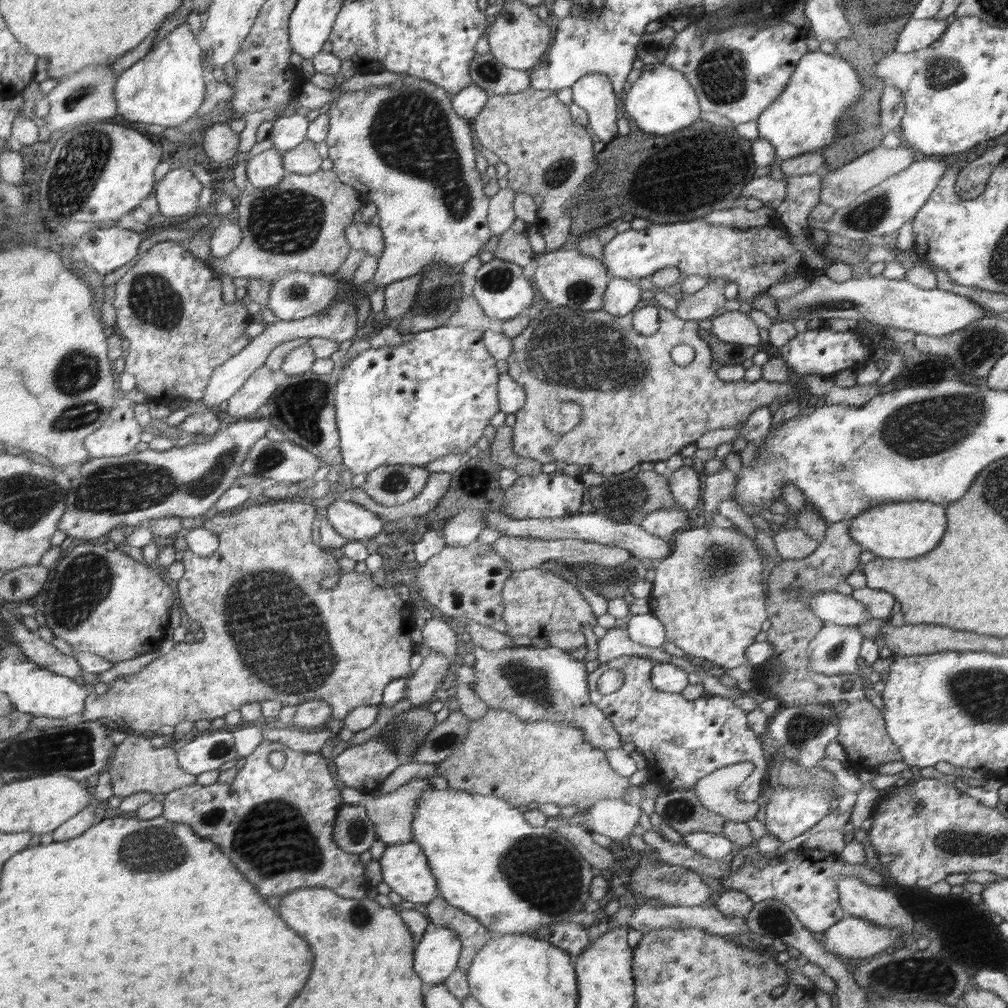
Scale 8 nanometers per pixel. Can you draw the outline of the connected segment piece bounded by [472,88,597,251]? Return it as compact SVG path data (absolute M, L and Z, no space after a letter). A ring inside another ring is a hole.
M529 90L503 96L490 96L488 103L480 114L473 118L472 127L476 129L476 138L480 146L494 151L500 161L508 166L508 188L515 193L539 194L543 197L541 208L537 212L537 230L545 241L545 250L559 249L568 242L570 236L570 214L566 212L568 200L576 204L584 204L592 196L592 182L589 178L597 168L594 154L592 154L592 138L584 130L584 126L576 124L570 116L569 105L564 104L554 91Z

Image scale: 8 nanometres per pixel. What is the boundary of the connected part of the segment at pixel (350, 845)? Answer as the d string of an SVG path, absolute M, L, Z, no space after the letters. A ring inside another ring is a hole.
M345 804L336 819L335 843L346 852L360 855L377 839L375 826L360 805Z

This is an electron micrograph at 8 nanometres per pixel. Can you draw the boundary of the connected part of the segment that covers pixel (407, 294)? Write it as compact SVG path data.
M420 274L388 284L384 290L384 316L392 319L408 314L414 303L414 295L418 291L418 283L422 281Z

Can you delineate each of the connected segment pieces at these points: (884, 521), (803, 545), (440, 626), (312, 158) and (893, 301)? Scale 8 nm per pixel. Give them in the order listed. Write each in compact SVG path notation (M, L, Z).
M927 501L883 503L850 520L850 533L864 549L882 558L909 560L928 555L934 550L946 532L946 506Z
M793 521L782 526L772 536L772 540L783 560L802 560L810 556L819 545L818 540L806 536L806 532L800 530Z
M438 617L425 620L422 628L422 642L431 652L440 652L448 658L450 663L458 661L456 657L456 632Z
M305 139L292 151L283 152L283 164L288 174L311 175L320 169L322 157L317 150L317 144Z
M825 274L810 277L810 285L790 298L776 299L778 318L781 322L795 319L810 319L816 325L823 325L831 318L852 318L857 321L866 319L881 326L894 326L898 330L912 330L916 334L946 336L970 326L976 320L992 318L999 314L986 311L980 303L960 293L946 289L920 288L904 279L890 280L882 276L850 279L838 284Z

